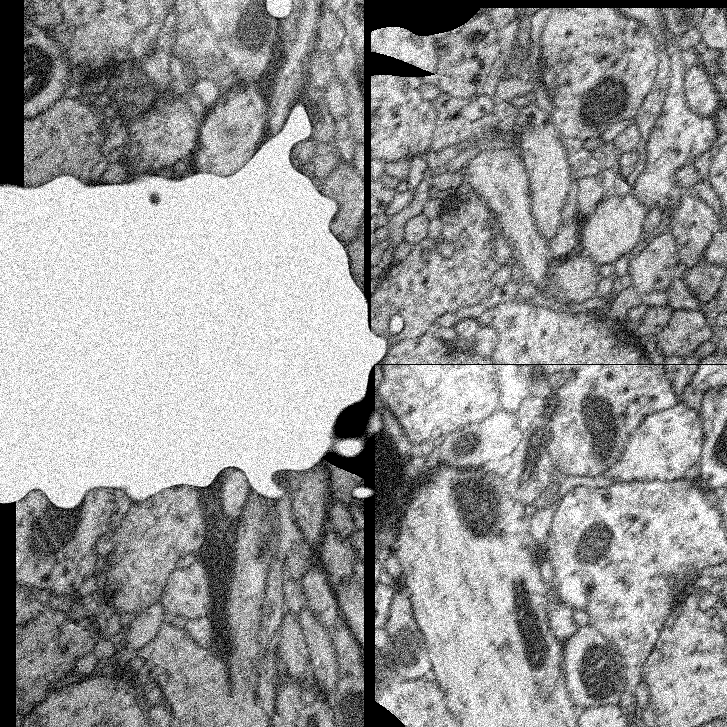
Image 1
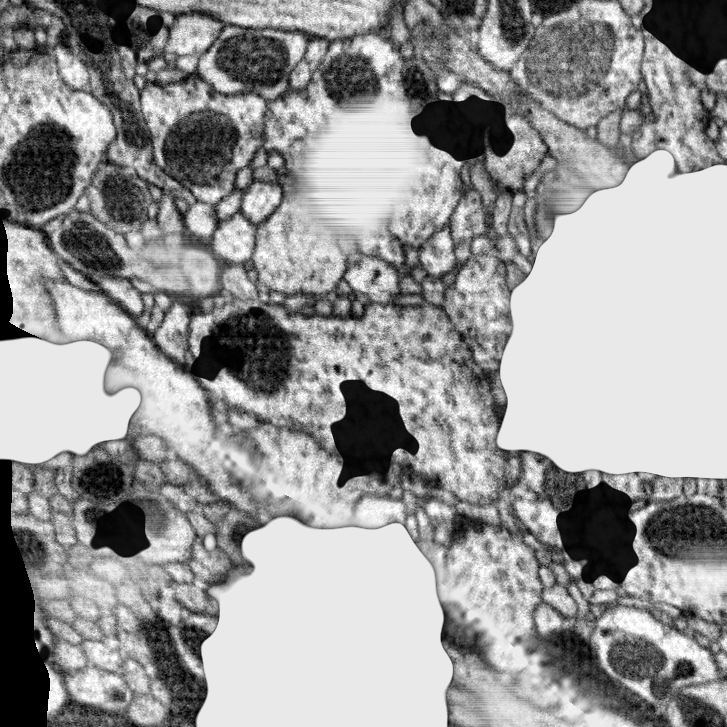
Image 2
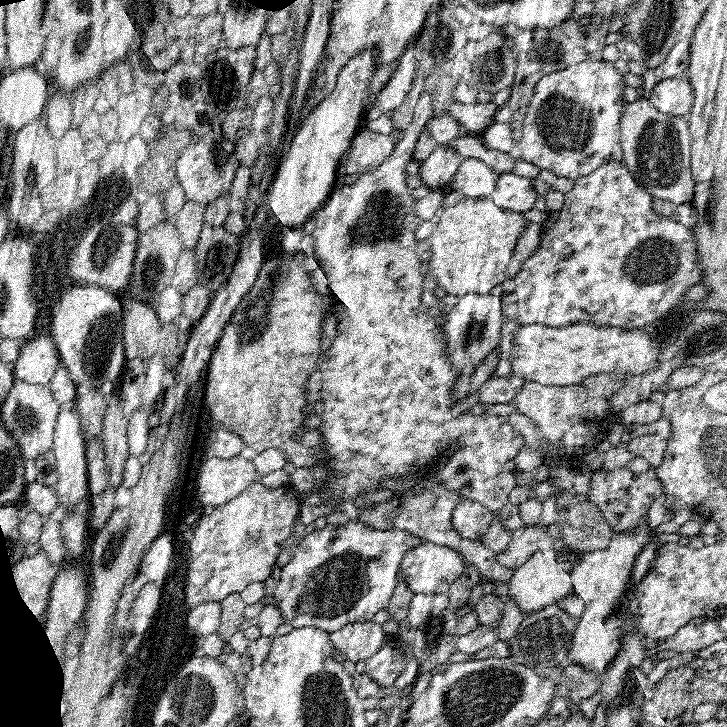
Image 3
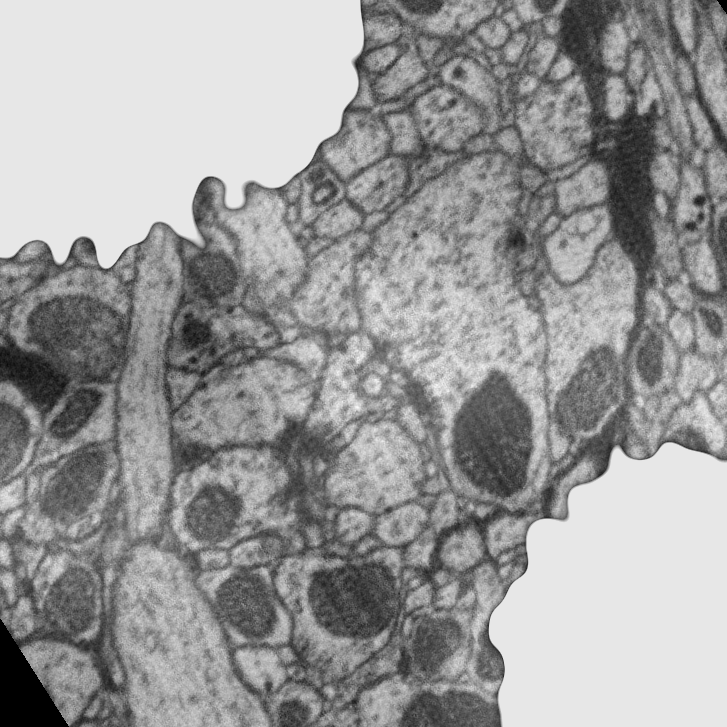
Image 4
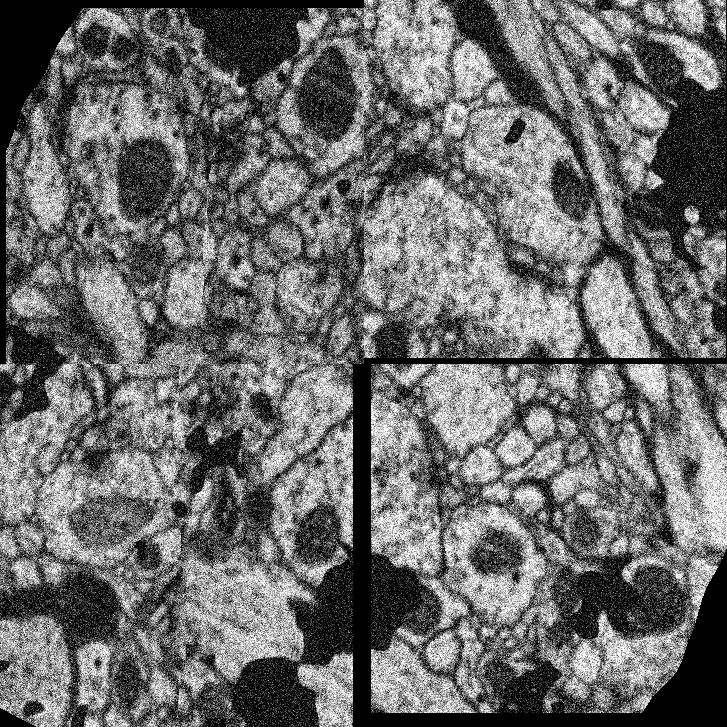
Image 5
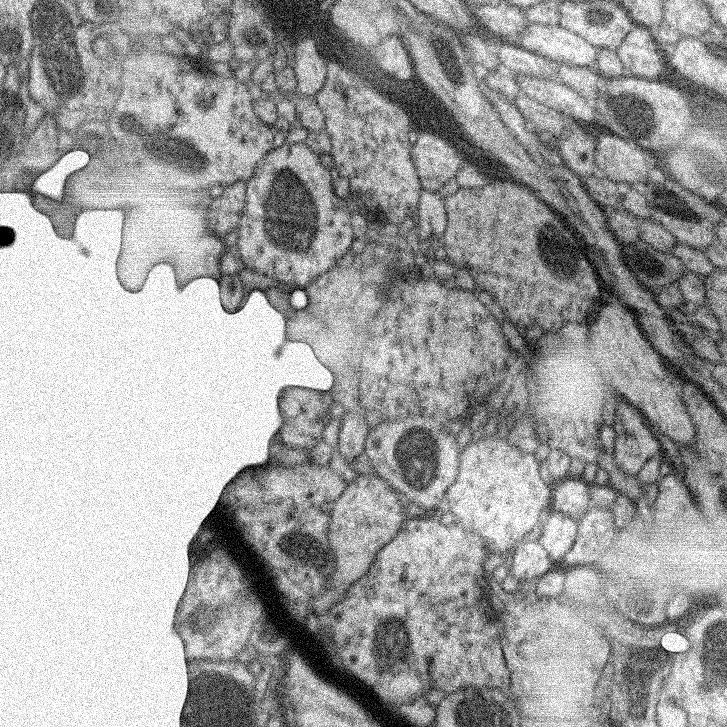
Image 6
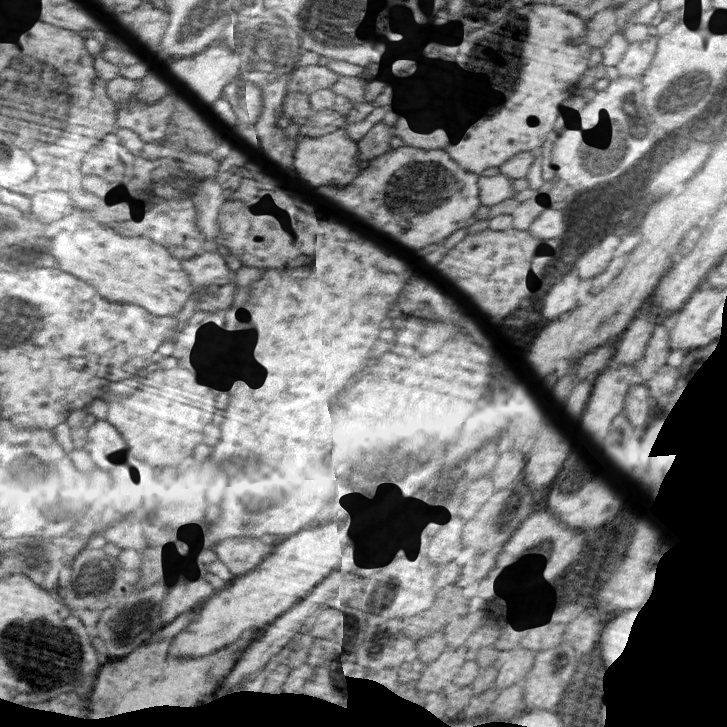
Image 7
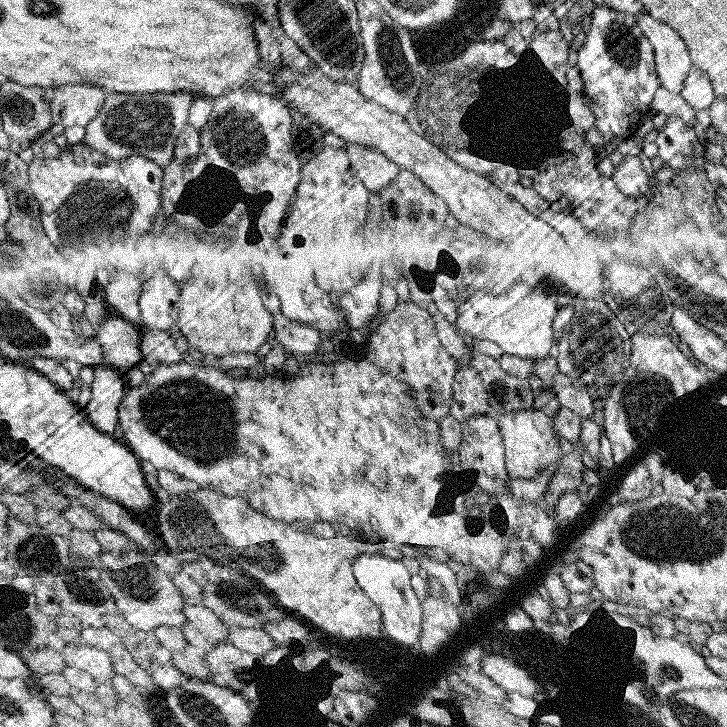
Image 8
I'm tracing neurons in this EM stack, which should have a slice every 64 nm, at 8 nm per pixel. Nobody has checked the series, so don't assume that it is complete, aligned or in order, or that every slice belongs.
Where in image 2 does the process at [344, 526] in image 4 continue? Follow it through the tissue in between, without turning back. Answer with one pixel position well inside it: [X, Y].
[261, 200]

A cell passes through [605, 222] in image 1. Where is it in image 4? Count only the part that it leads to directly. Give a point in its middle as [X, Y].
[252, 208]

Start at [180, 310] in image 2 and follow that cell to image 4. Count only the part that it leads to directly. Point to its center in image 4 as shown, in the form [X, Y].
[501, 531]

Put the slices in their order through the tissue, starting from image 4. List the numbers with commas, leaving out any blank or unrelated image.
4, 8, 2, 7, 3, 5, 6, 1

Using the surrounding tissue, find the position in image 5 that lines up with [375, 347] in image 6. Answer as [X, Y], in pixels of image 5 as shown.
[372, 232]

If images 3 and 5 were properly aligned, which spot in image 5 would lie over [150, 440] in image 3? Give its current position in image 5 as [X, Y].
[551, 42]

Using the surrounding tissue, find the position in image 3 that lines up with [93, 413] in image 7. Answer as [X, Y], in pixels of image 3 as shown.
[543, 215]

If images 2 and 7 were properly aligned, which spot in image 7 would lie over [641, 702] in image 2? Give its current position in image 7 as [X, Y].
[648, 151]

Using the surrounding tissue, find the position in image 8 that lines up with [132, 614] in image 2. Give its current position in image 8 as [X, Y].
[122, 683]

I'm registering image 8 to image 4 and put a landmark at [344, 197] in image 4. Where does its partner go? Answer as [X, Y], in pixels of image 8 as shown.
[487, 409]

